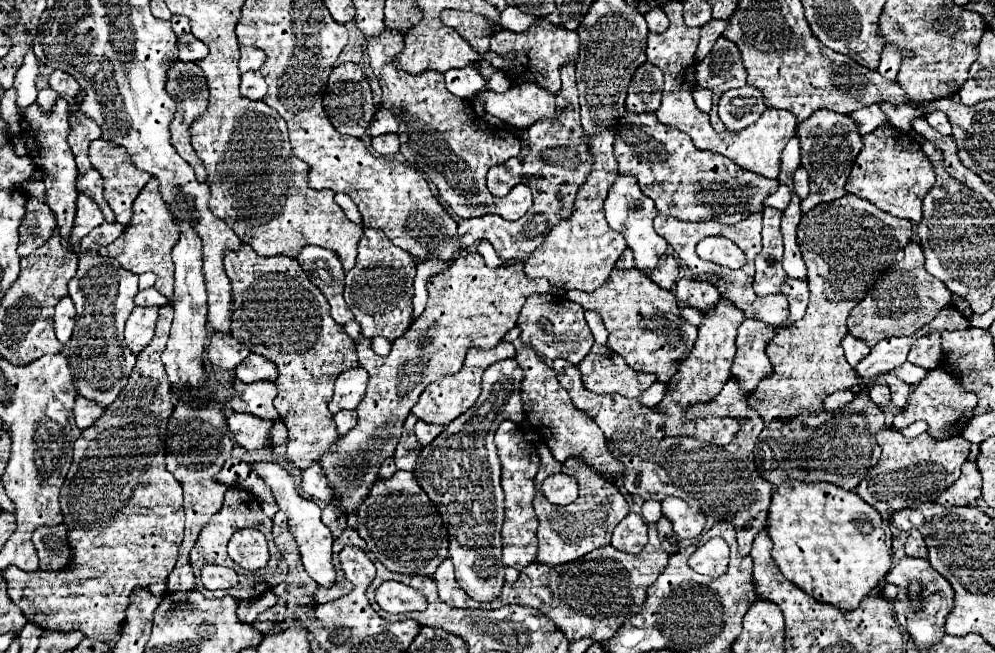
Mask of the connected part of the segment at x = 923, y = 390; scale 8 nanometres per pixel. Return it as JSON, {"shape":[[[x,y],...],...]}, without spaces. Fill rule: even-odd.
{"shape":[[[936,368],[936,370],[930,370],[928,376],[914,388],[914,392],[910,394],[910,404],[906,404],[906,408],[894,416],[892,426],[896,430],[902,430],[906,426],[910,426],[912,422],[924,420],[924,422],[928,422],[928,434],[938,440],[944,440],[944,438],[962,434],[966,422],[972,418],[972,408],[976,406],[976,402],[978,400],[974,394],[958,388],[956,378],[952,378],[948,372]]]}

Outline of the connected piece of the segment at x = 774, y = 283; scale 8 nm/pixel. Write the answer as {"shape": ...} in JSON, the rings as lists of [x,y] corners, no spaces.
{"shape":[[[764,208],[764,228],[762,228],[762,252],[756,256],[756,276],[754,276],[754,292],[756,296],[780,294],[782,284],[786,282],[786,272],[782,270],[782,234],[780,220],[782,210]]]}

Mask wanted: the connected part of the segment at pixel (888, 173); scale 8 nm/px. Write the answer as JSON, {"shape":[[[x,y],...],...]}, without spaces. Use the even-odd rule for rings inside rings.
{"shape":[[[890,124],[878,126],[876,130],[866,134],[862,142],[864,146],[854,160],[854,166],[846,180],[846,190],[850,194],[870,200],[880,210],[890,212],[892,216],[920,222],[922,200],[926,192],[934,186],[934,166],[930,164],[930,160],[926,160],[920,145]]]}

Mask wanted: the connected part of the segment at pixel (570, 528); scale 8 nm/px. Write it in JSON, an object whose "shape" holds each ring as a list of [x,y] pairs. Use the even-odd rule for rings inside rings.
{"shape":[[[538,444],[536,446],[538,456],[540,456],[540,470],[536,474],[536,496],[534,496],[534,510],[538,516],[538,562],[542,564],[564,564],[564,562],[572,562],[582,558],[584,554],[592,552],[594,548],[600,548],[604,544],[610,544],[610,536],[612,530],[616,528],[616,524],[630,512],[628,502],[624,498],[624,494],[618,490],[618,486],[606,478],[602,472],[598,472],[598,468],[594,468],[592,464],[586,464],[580,456],[576,456],[578,460],[568,458],[566,462],[558,462],[554,460],[550,448],[546,448],[546,444]],[[552,474],[570,474],[572,478],[578,480],[580,486],[580,496],[566,506],[556,506],[550,504],[546,500],[546,496],[540,492],[540,484],[552,476]]]}

